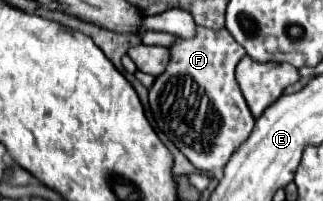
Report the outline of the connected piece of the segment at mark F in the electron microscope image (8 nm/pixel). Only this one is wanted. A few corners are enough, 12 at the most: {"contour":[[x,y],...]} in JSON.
{"contour":[[223,28],[179,38],[149,88],[157,126],[223,170],[255,118]]}

